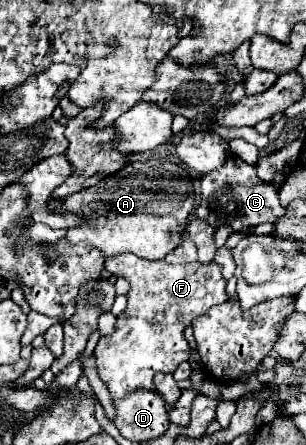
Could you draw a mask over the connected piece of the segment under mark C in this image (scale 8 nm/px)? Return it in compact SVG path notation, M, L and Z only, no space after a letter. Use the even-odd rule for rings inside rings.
M230 155L218 173L220 175L216 179L212 175L204 175L200 179L202 195L198 205L190 211L190 215L196 215L198 219L206 221L214 229L230 225L234 231L242 231L244 227L254 227L260 223L274 223L274 219L282 217L284 207L278 201L278 189L272 183L262 181L254 165L248 165L236 155ZM226 197L232 197L232 199L226 199Z

